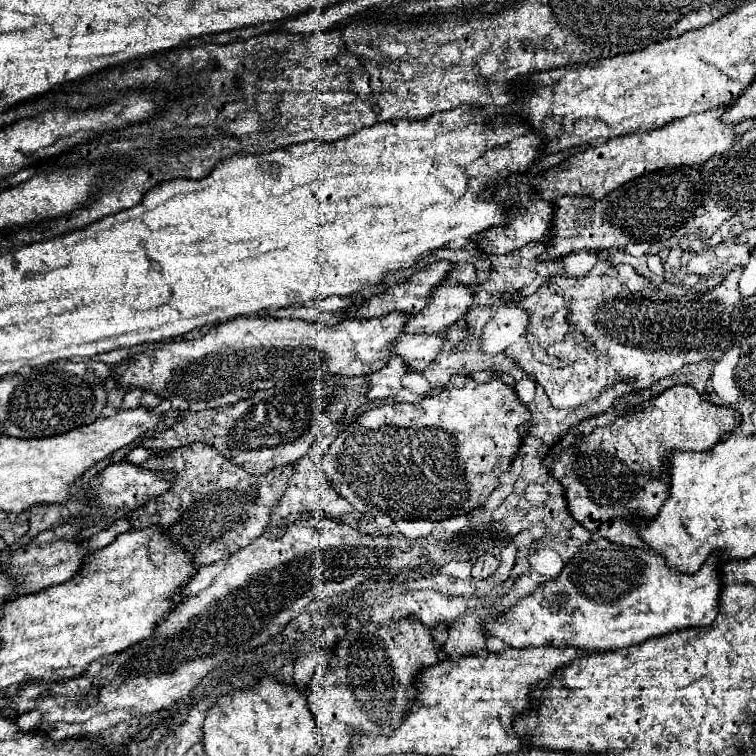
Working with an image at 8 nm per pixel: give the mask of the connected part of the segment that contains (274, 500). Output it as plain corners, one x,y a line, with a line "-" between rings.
190,443
188,447
180,447
164,459
148,459
142,467
160,471
174,469
176,481
166,495
160,495
144,507
132,511
128,515
132,525
164,527
174,541
194,555
198,569
218,561
224,557
224,553
236,553
264,533
270,513
280,503
294,471
292,465
286,465
276,467
266,475
248,475
248,471
236,467
230,459
224,459
224,455
206,443

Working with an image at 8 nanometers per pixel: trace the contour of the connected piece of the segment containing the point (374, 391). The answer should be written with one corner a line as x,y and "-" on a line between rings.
400,357
388,359
388,363
380,371
368,375
368,379
370,379
368,399
388,399
388,397
394,397
402,389
402,377
408,371
410,369
406,367
406,363

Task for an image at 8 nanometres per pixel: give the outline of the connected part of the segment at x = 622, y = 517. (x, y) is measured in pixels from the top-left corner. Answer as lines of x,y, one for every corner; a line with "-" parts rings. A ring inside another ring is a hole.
676,385
640,409
632,409
614,423
576,439
574,445
564,447
554,457
550,469
566,489
568,511
582,527
612,543
652,551
640,539
640,533
630,533
630,529
638,531
640,523
652,521
666,503
670,479
662,477
662,473
668,469
670,455
674,451
712,449
724,433
730,433
740,423
742,415
738,411
704,401
690,385

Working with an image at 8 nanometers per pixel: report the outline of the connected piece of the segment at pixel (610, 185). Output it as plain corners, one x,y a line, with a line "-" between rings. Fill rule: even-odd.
720,105
698,115
674,119
672,123
658,127
656,131
644,131
644,135
622,135
620,139
610,139
604,145
576,153
570,161
560,163
558,167
542,175
530,177
538,179
538,191
544,195
544,199
556,201
562,195
590,195
594,199
602,199
616,187
644,173
676,165
702,165
710,157
728,151
742,137
736,123
722,123
720,119
728,109
730,105

